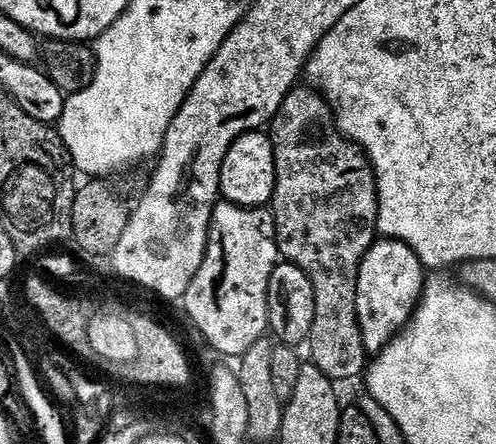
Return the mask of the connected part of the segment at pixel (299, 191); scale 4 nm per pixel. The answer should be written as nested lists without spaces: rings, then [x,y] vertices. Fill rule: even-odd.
[[[311,87],[293,88],[291,93],[286,95],[286,99],[280,105],[280,109],[270,122],[270,136],[272,139],[272,150],[276,160],[276,186],[274,195],[270,202],[270,212],[272,218],[276,221],[276,246],[280,248],[280,257],[285,262],[297,265],[309,276],[310,283],[314,287],[316,296],[317,311],[314,315],[314,323],[311,334],[313,343],[313,355],[311,364],[316,365],[322,370],[332,382],[340,379],[354,379],[360,377],[366,369],[366,354],[360,326],[356,324],[356,292],[358,291],[358,271],[360,270],[360,261],[366,255],[366,251],[371,247],[372,242],[377,240],[378,230],[376,228],[376,216],[380,210],[380,203],[376,196],[376,175],[372,172],[372,166],[368,157],[362,152],[355,141],[349,141],[339,129],[334,127],[333,118],[330,116],[328,102],[317,90]]]

